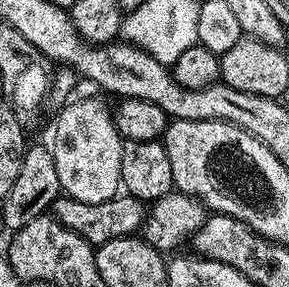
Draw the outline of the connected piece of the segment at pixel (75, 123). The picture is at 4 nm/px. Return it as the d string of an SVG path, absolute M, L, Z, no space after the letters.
M88 97L85 101L72 99L63 106L64 109L56 117L56 126L52 129L50 148L54 155L54 167L58 167L58 183L67 196L78 199L78 203L106 203L106 199L117 196L122 186L122 147L125 138L116 130L113 114L100 101Z

